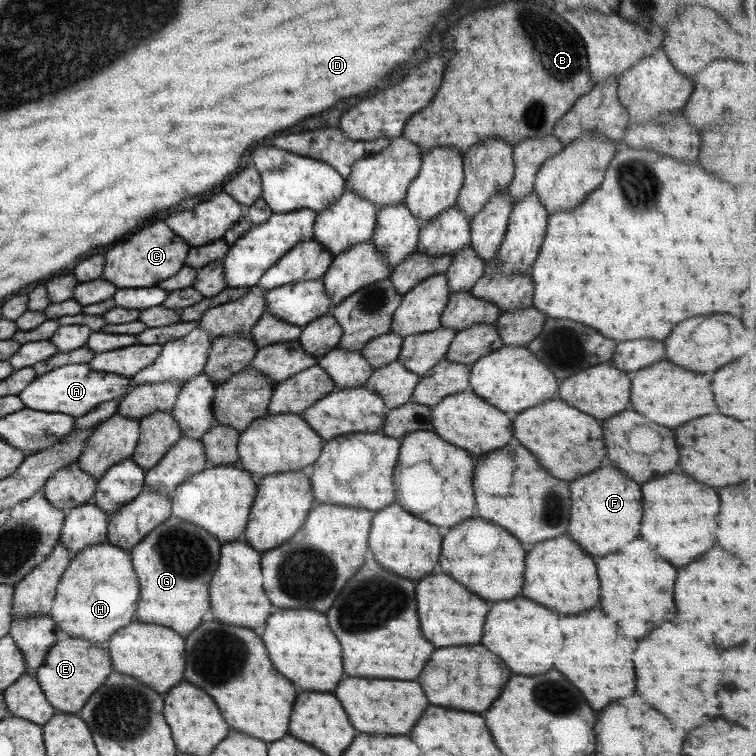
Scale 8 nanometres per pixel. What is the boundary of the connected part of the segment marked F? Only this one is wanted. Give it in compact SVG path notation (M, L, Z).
M605 466L597 468L591 474L579 476L569 484L569 490L571 490L569 534L591 556L601 556L619 550L621 546L625 546L625 542L631 542L639 534L639 520L643 516L641 490L637 482L627 480L617 468Z

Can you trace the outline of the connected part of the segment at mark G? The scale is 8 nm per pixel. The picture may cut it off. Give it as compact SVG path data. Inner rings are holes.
M173 515L149 531L128 552L139 585L133 620L169 627L185 638L207 612L207 588L220 548L221 543L207 531Z

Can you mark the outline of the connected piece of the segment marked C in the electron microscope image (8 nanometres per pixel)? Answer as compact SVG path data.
M157 222L149 228L143 228L137 234L133 234L127 242L113 246L105 254L105 266L103 266L101 278L117 288L155 286L157 278L165 280L183 266L183 260L187 257L189 247L188 244L183 244L182 238L173 236L173 232L163 222Z

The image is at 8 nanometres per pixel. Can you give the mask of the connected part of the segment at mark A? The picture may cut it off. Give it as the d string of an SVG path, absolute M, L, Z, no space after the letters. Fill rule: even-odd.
M65 364L39 378L35 378L25 390L21 390L19 401L24 408L43 413L61 413L81 417L101 402L108 402L123 395L131 388L129 379L115 374L101 373L87 368L85 364Z

